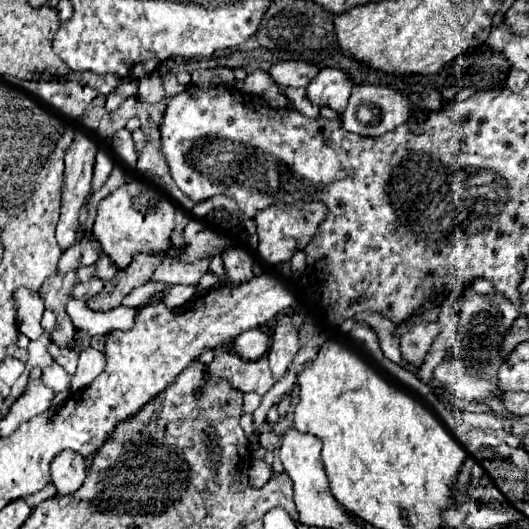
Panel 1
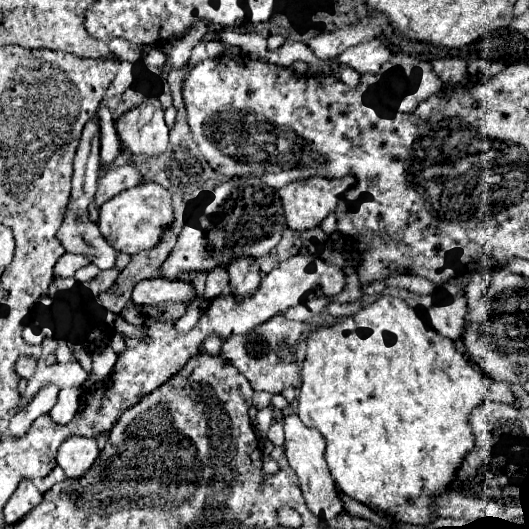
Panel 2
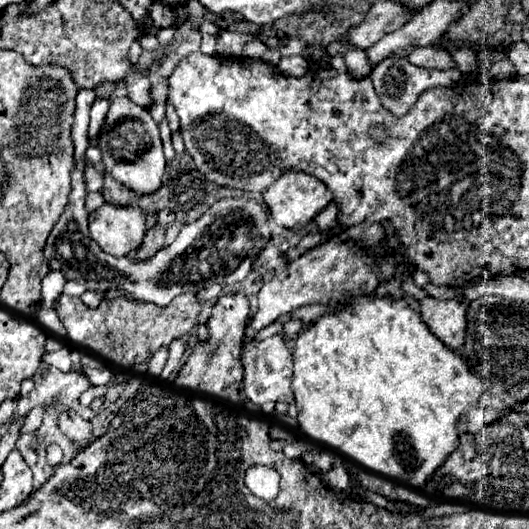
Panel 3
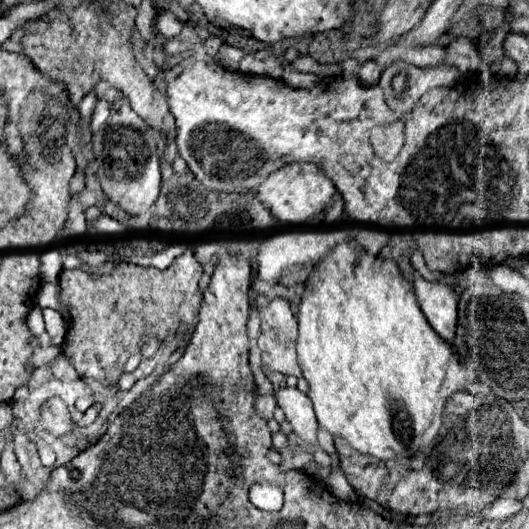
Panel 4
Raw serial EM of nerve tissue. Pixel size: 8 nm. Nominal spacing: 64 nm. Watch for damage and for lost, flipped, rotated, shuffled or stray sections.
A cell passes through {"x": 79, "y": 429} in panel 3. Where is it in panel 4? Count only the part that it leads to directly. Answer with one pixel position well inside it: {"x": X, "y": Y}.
{"x": 54, "y": 417}

